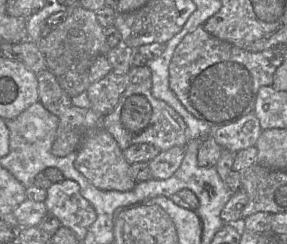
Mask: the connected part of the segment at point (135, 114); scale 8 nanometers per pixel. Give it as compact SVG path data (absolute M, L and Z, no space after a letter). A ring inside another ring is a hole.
M132 67L128 75L128 86L120 96L114 110L102 118L102 128L113 136L123 151L132 145L141 143L150 144L160 152L176 146L186 147L187 126L172 107L153 97L149 67Z

